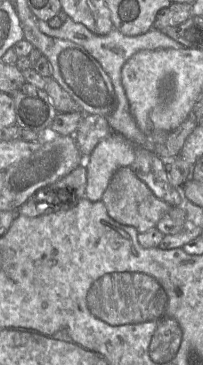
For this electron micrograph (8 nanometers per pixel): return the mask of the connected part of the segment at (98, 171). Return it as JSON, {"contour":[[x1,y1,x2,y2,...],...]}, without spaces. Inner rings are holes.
{"contour":[[112,132,102,139,94,148,92,153,85,158,84,165,87,169,86,198,92,202,102,199,113,174,122,167,130,166,136,157,136,145,131,143,122,135]]}

